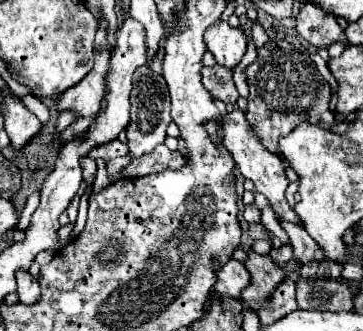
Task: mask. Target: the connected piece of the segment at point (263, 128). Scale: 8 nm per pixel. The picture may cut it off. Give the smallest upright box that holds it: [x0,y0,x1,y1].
[245,39,335,153]

